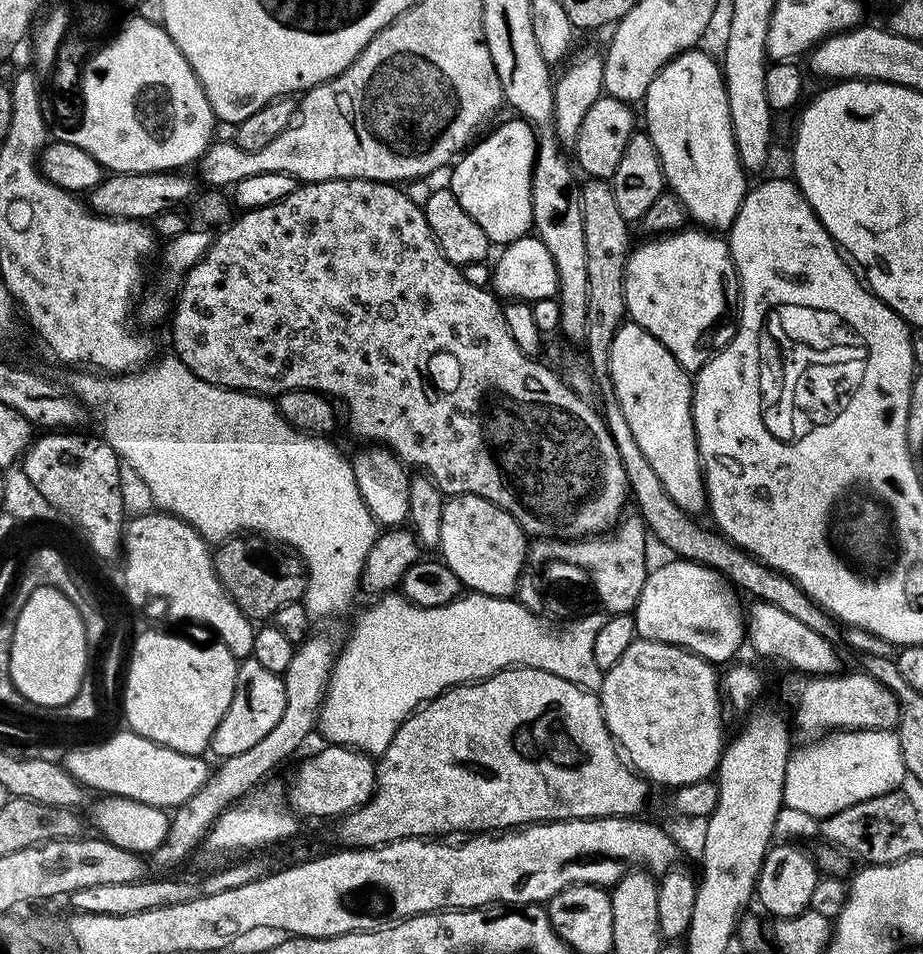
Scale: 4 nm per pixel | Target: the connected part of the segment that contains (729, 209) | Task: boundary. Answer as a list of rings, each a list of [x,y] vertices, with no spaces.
[[[700,51],[675,56],[650,82],[642,101],[642,120],[648,123],[646,131],[660,155],[671,195],[682,201],[697,225],[728,230],[748,193],[750,180],[738,158],[721,65]]]

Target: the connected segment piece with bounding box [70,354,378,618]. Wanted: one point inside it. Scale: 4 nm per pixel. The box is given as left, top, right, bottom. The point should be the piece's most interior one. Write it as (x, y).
(226, 462)

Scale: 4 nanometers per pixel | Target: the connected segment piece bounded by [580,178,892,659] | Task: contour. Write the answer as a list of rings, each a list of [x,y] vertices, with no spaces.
[[[595,178],[589,179],[588,181],[585,181],[583,183],[583,186],[581,187],[581,195],[580,195],[580,205],[582,206],[582,212],[583,212],[583,229],[585,231],[585,243],[586,243],[586,272],[587,272],[587,277],[589,279],[589,297],[587,298],[587,334],[584,339],[584,346],[586,346],[586,350],[588,352],[588,358],[590,362],[588,362],[588,368],[589,371],[591,372],[593,376],[593,381],[597,390],[597,393],[601,394],[603,400],[604,400],[604,408],[602,407],[602,415],[604,420],[607,422],[607,429],[610,430],[611,437],[614,438],[615,446],[618,448],[618,454],[619,457],[622,458],[622,464],[623,468],[626,470],[626,476],[628,480],[628,486],[629,486],[629,491],[631,494],[631,497],[633,498],[634,504],[636,500],[636,504],[638,508],[636,508],[637,513],[643,518],[645,522],[645,527],[647,528],[647,531],[653,536],[653,539],[656,541],[656,539],[668,550],[671,555],[674,555],[675,557],[681,558],[683,560],[692,560],[696,562],[697,564],[705,564],[708,567],[712,567],[715,569],[716,572],[720,573],[721,576],[725,577],[726,580],[730,581],[737,589],[740,589],[741,591],[746,590],[748,593],[754,595],[755,599],[758,599],[759,601],[762,601],[763,603],[767,604],[772,604],[778,606],[780,610],[785,610],[786,614],[793,614],[794,618],[797,618],[800,622],[803,622],[806,624],[806,626],[810,627],[810,629],[813,629],[816,634],[821,634],[824,638],[827,640],[831,641],[832,643],[838,644],[841,643],[841,638],[854,650],[858,652],[864,652],[866,653],[866,656],[871,656],[874,657],[875,659],[885,659],[892,650],[891,644],[889,644],[887,641],[880,641],[877,639],[876,636],[870,635],[868,632],[862,631],[860,628],[850,628],[847,629],[846,631],[843,630],[843,627],[841,626],[840,622],[836,620],[835,617],[832,617],[829,615],[827,611],[825,611],[823,608],[818,607],[818,605],[810,599],[808,595],[805,594],[803,590],[797,584],[790,579],[786,575],[782,575],[781,572],[774,571],[772,568],[768,568],[765,566],[764,563],[762,563],[759,559],[757,559],[755,556],[750,555],[748,552],[742,550],[740,547],[738,547],[735,543],[733,543],[731,540],[728,540],[725,538],[725,536],[721,535],[721,533],[718,530],[712,529],[711,527],[704,528],[700,526],[695,520],[697,520],[695,517],[692,517],[689,513],[684,512],[681,510],[679,506],[677,506],[676,503],[672,499],[670,499],[669,495],[666,494],[665,488],[662,486],[660,483],[658,476],[654,472],[654,468],[650,466],[648,461],[646,461],[646,458],[643,457],[642,455],[642,450],[639,449],[638,444],[634,440],[634,436],[632,435],[630,431],[630,424],[628,421],[626,421],[626,416],[622,413],[622,408],[618,404],[617,396],[616,396],[616,391],[613,388],[613,380],[609,378],[609,352],[610,352],[610,346],[613,344],[614,340],[614,334],[617,333],[617,331],[620,329],[621,325],[624,323],[626,315],[627,315],[627,308],[625,306],[625,266],[628,263],[628,258],[631,253],[632,249],[632,241],[630,242],[630,236],[628,234],[628,228],[630,228],[629,223],[627,220],[622,218],[622,214],[619,213],[618,211],[618,206],[615,205],[614,201],[614,194],[611,185],[607,181],[601,181],[597,180]]]

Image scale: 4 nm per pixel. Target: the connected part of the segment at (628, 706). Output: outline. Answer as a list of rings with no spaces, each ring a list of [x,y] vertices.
[[[637,639],[626,649],[626,654],[614,662],[614,666],[608,672],[604,673],[604,681],[599,690],[600,708],[604,711],[604,721],[610,730],[613,740],[622,749],[627,763],[635,771],[639,772],[645,780],[656,784],[669,784],[672,790],[683,787],[684,784],[696,783],[699,780],[707,780],[720,767],[720,756],[726,747],[726,735],[724,736],[724,708],[722,703],[722,680],[718,675],[717,669],[708,660],[703,660],[698,654],[687,652],[684,648],[679,648],[666,642],[654,642],[653,640]]]

